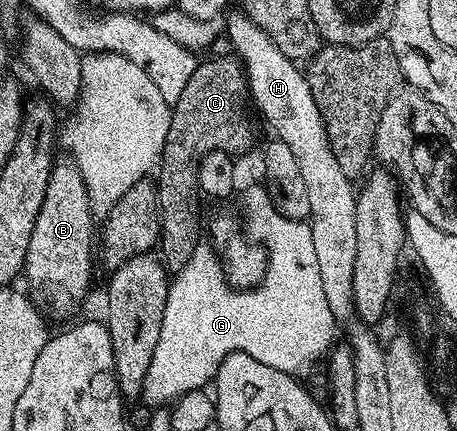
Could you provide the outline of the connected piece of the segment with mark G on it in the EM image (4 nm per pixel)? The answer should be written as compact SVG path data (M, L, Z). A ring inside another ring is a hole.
M260 185L250 186L244 193L242 212L248 236L268 251L268 270L262 284L254 289L237 289L229 285L223 264L211 244L196 246L194 255L190 255L190 263L178 270L168 286L162 335L158 335L158 347L154 347L154 359L150 359L150 371L142 394L143 404L164 407L186 391L205 388L215 378L222 359L231 353L245 353L258 359L258 363L266 363L266 367L301 375L324 352L325 356L333 348L332 336L336 333L338 322L330 311L330 303L326 303L322 274L318 271L318 258L314 252L314 235L307 221L290 219L281 213L273 196L265 189Z

